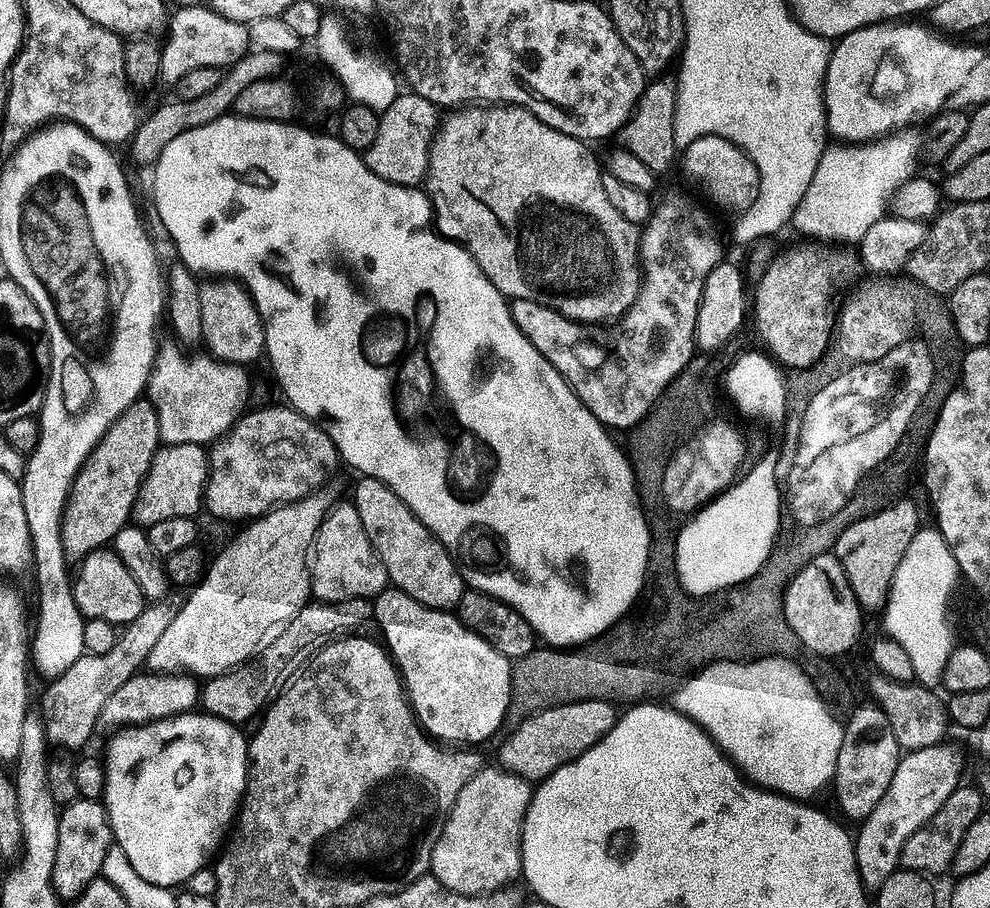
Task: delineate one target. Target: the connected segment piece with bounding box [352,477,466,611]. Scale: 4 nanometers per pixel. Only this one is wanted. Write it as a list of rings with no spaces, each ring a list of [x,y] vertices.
[[[361,477],[358,482],[352,500],[362,524],[366,527],[367,536],[386,566],[388,579],[393,587],[428,608],[453,611],[464,595],[466,585],[444,544],[394,494],[392,488],[368,477]]]

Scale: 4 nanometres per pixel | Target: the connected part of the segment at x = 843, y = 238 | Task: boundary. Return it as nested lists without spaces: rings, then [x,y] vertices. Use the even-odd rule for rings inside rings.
[[[906,134],[865,145],[834,144],[827,147],[806,196],[795,211],[793,227],[816,240],[861,243],[870,228],[885,219],[887,198],[911,179],[919,150],[921,153],[921,145],[919,148]]]

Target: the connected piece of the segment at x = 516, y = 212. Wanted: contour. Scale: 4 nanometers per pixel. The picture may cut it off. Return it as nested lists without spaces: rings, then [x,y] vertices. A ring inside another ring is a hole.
[[[464,106],[449,116],[452,117],[449,120],[447,117],[441,123],[440,131],[432,142],[426,181],[426,195],[432,202],[434,213],[434,228],[445,240],[453,245],[461,244],[475,257],[479,257],[480,252],[490,246],[507,247],[510,242],[508,232],[516,231],[523,209],[538,198],[549,198],[559,209],[572,204],[574,208],[596,216],[601,228],[608,234],[608,239],[612,240],[615,252],[620,252],[624,260],[632,260],[632,252],[640,252],[642,228],[622,218],[617,207],[610,202],[601,161],[596,161],[588,153],[589,145],[585,141],[575,140],[546,126],[546,122],[534,118],[534,114],[524,108]]]

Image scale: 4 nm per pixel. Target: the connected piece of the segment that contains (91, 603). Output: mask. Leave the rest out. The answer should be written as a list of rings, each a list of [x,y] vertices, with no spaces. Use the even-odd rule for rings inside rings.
[[[111,551],[90,552],[81,560],[84,561],[80,564],[80,573],[77,576],[75,573],[72,585],[73,598],[76,600],[76,612],[79,615],[84,615],[84,618],[88,620],[101,620],[115,626],[127,626],[134,623],[143,614],[146,607],[144,591],[142,586],[138,586],[138,582],[134,582],[134,574],[130,574],[130,570],[126,570]]]

